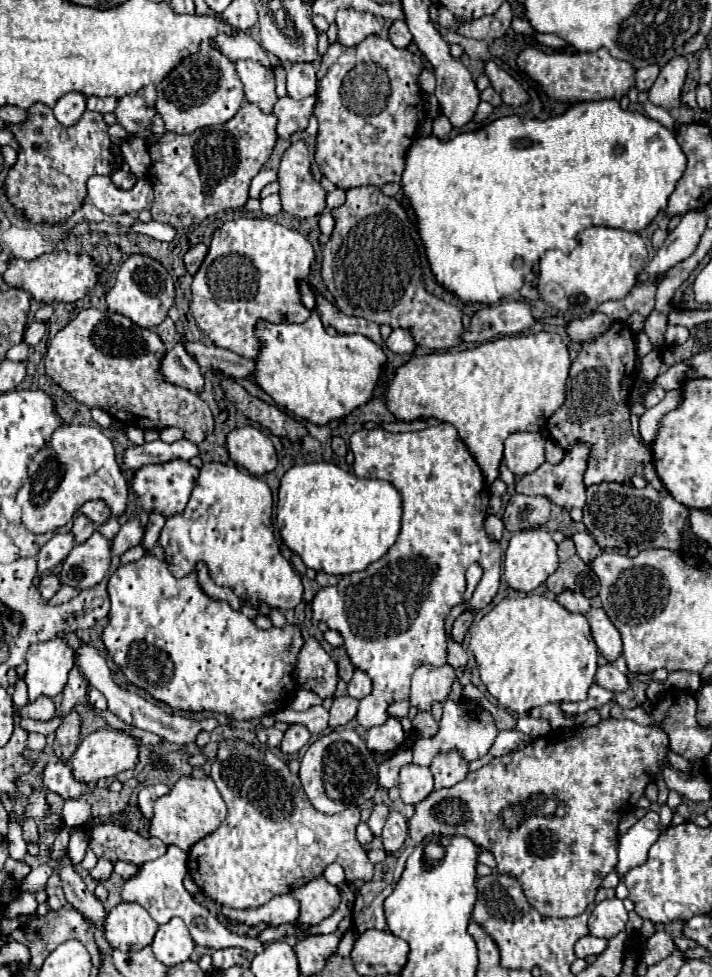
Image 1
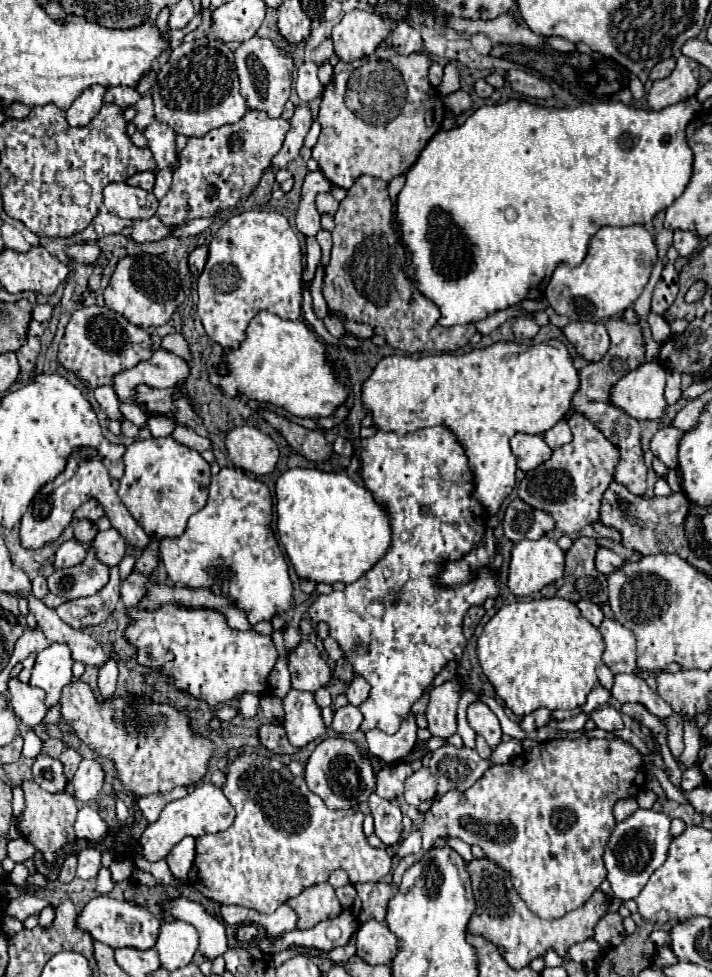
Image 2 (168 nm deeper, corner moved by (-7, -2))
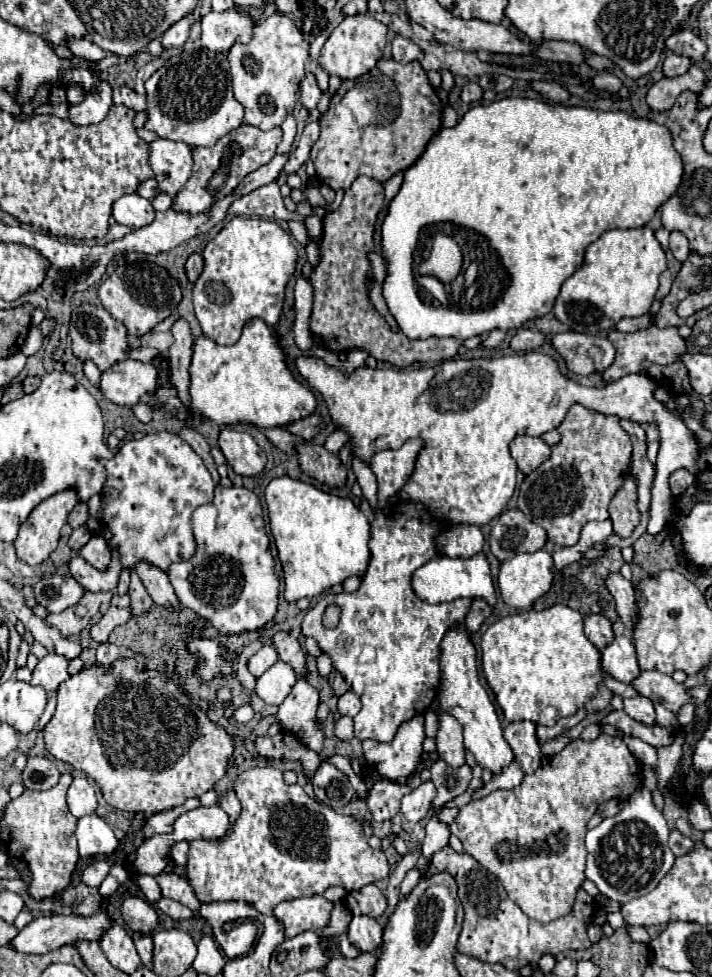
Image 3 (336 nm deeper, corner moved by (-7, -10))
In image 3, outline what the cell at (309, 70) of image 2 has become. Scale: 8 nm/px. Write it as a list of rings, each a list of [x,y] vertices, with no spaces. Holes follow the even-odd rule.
[[[309,72],[309,74],[303,78],[303,82],[301,82],[301,104],[303,104],[305,108],[313,110],[313,108],[317,106],[319,98],[321,98],[321,90],[319,90],[319,86],[317,86],[315,74]]]

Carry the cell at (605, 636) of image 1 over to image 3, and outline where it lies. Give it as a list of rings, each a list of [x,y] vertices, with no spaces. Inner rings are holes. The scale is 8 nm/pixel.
[[[617,636],[603,652],[601,652],[601,668],[613,678],[629,684],[639,676],[639,664],[635,656],[635,646],[629,638]]]

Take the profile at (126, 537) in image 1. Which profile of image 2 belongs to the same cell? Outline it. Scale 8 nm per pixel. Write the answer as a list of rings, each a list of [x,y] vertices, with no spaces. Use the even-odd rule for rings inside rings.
[[[115,528],[99,532],[93,540],[93,546],[97,550],[99,560],[107,566],[117,566],[123,560],[125,550],[127,550],[127,542]]]

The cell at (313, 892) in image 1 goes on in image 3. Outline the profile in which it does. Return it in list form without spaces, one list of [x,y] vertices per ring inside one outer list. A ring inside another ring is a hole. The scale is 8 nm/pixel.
[[[309,896],[277,904],[273,916],[283,924],[285,936],[293,938],[305,930],[319,932],[319,928],[327,924],[331,908],[333,904],[323,896]]]

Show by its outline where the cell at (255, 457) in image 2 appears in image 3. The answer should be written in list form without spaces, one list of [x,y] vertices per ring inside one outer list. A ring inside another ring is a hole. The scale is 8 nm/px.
[[[223,428],[219,434],[219,448],[227,464],[241,476],[255,476],[263,470],[267,456],[257,442],[247,434],[233,428]]]

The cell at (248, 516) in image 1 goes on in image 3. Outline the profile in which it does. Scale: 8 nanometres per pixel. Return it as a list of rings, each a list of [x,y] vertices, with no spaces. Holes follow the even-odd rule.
[[[217,486],[215,500],[211,504],[199,506],[193,512],[191,528],[197,540],[195,556],[187,562],[171,564],[167,572],[181,604],[205,618],[221,634],[255,632],[271,622],[279,604],[279,578],[275,574],[275,560],[269,550],[269,538],[265,532],[263,508],[259,498],[247,488]]]

